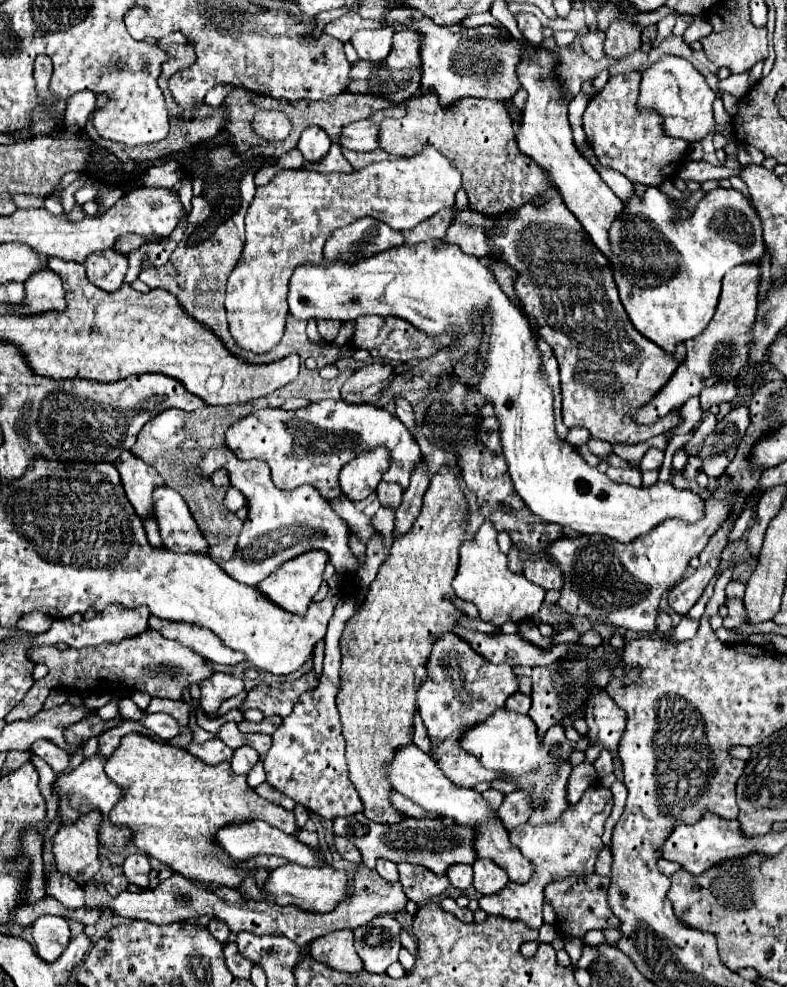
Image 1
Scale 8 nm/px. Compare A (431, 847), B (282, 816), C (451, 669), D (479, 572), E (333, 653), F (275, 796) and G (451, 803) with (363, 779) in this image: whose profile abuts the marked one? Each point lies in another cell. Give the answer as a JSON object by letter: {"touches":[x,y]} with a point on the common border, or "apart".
{"A":{"touches":[381,822]},"B":"apart","C":{"touches":[427,668]},"D":{"touches":[456,571]},"E":{"touches":[339,716]},"F":"apart","G":{"touches":[391,761]}}

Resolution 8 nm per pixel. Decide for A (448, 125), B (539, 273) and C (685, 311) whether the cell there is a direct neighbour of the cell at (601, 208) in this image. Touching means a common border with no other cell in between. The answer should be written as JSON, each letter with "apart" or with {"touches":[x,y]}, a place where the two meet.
{"A":{"touches":[533,161]},"B":{"touches":[580,224]},"C":{"touches":[609,230]}}

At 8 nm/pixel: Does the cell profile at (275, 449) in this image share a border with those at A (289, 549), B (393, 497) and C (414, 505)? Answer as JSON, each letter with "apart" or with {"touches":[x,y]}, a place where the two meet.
{"A":{"touches":[272,479]},"B":{"touches":[394,482]},"C":{"touches":[412,473]}}

